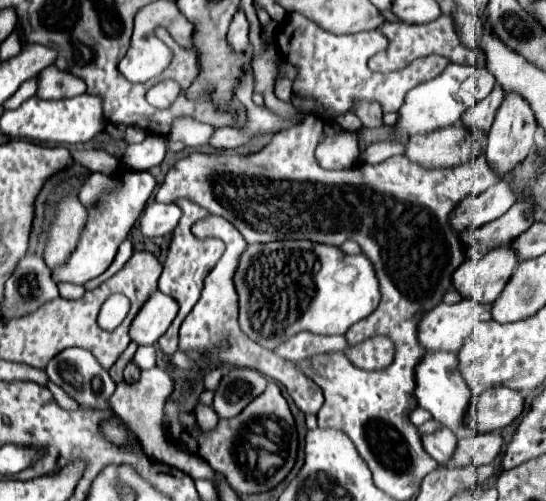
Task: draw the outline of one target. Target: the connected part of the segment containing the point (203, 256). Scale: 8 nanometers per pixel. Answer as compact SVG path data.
M178 200L176 202L182 210L182 218L178 222L178 226L174 228L174 234L172 234L172 242L170 242L170 248L168 248L168 256L166 256L166 262L164 262L164 272L162 276L158 278L158 290L172 296L180 310L178 310L178 316L174 318L172 326L166 330L166 334L158 340L158 346L160 350L166 354L166 356L172 356L178 348L178 328L182 324L182 320L188 316L188 312L192 310L192 306L198 302L200 298L200 292L202 292L202 286L204 286L204 278L210 274L210 270L216 266L216 262L222 258L226 246L222 240L216 240L216 238L208 238L208 240L196 240L190 232L192 224L204 216L208 216L208 212L204 212L204 208L196 206L196 204L190 204L190 200Z

